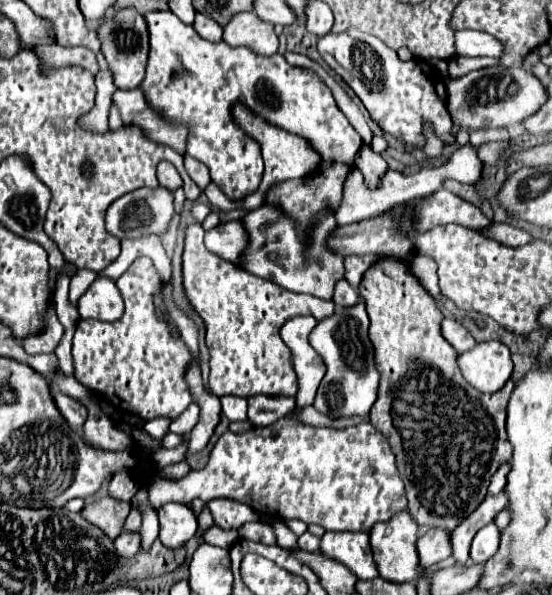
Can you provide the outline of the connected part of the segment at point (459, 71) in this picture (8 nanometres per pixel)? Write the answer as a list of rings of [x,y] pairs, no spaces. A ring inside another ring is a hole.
[[[454,57],[448,61],[448,69],[450,69],[450,75],[454,77],[460,77],[460,75],[466,75],[468,71],[472,69],[482,69],[482,67],[494,67],[494,65],[500,65],[498,59],[492,59],[492,57]]]

